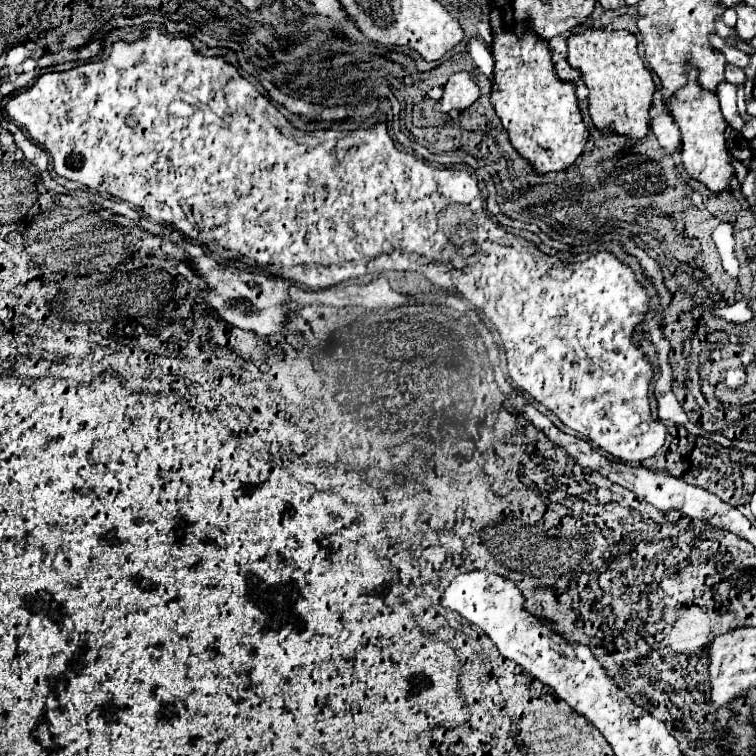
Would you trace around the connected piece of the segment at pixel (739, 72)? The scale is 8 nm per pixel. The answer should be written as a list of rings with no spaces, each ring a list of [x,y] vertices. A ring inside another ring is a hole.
[[[728,64],[724,72],[727,82],[732,84],[745,84],[746,75],[742,68]]]

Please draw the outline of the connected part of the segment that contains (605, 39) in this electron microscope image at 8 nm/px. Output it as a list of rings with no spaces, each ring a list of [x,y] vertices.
[[[590,28],[584,34],[568,38],[568,62],[580,72],[590,90],[590,116],[598,130],[616,132],[632,140],[642,140],[650,132],[650,106],[656,92],[652,72],[638,56],[636,36],[626,30]]]

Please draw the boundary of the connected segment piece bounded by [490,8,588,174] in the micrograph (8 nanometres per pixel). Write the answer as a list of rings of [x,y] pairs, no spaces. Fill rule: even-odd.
[[[496,8],[490,14],[490,24],[494,28],[492,56],[496,60],[490,100],[510,134],[512,146],[538,174],[568,170],[588,142],[588,128],[582,122],[574,86],[556,78],[552,52],[534,32],[526,32],[520,38],[514,28],[506,30],[500,10]]]

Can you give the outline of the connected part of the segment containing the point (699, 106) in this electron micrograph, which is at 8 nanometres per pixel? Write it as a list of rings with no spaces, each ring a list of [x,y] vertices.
[[[688,68],[686,72],[688,72],[688,84],[680,88],[668,104],[670,114],[674,116],[674,122],[680,126],[680,132],[682,132],[684,168],[694,180],[702,182],[708,190],[720,194],[730,188],[730,180],[734,178],[734,166],[732,166],[732,158],[730,158],[726,136],[724,136],[728,124],[720,112],[718,98],[712,92],[698,86],[696,82],[698,72],[692,68]]]

